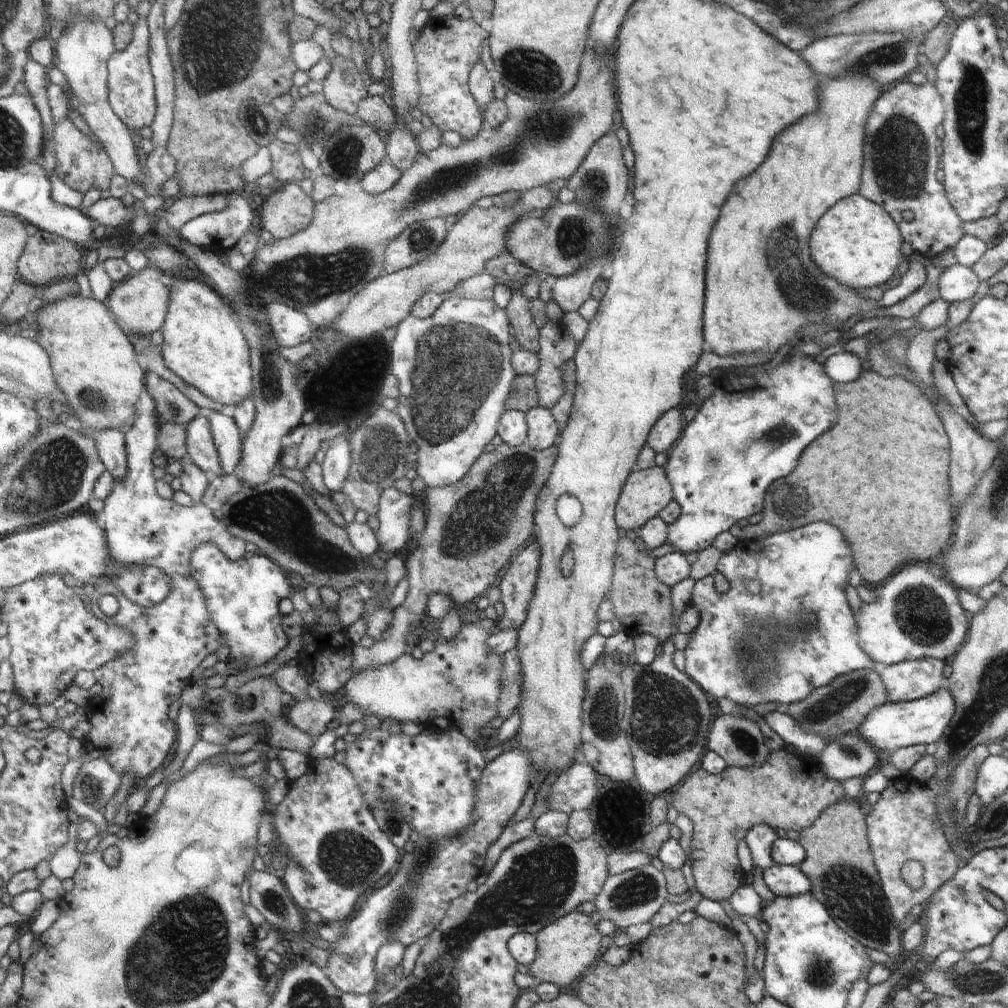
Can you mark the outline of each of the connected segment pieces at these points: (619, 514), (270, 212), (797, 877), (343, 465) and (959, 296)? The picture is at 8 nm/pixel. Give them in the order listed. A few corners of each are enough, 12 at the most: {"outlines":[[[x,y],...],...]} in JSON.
{"outlines":[[[665,467],[634,469],[616,522],[638,530],[672,500]],[[298,183],[267,191],[262,228],[275,240],[300,233],[315,201]],[[773,862],[763,870],[779,897],[810,890],[808,877],[794,865]],[[348,439],[330,440],[321,466],[331,494],[340,492],[349,475]],[[971,268],[942,271],[938,288],[947,303],[974,296],[979,283]]]}

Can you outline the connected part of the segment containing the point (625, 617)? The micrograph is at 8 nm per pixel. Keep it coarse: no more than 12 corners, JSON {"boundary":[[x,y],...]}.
{"boundary":[[620,539],[608,599],[625,631],[673,637],[671,588]]}

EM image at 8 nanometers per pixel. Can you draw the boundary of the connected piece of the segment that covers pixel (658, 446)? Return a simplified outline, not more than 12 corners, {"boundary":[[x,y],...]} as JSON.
{"boundary":[[678,409],[667,410],[656,421],[647,445],[668,454],[680,438],[683,418]]}

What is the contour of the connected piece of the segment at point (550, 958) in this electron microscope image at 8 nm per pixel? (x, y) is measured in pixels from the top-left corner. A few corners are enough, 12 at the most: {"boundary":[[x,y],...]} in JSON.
{"boundary":[[572,912],[534,934],[528,974],[568,986],[598,956],[600,934]]}

